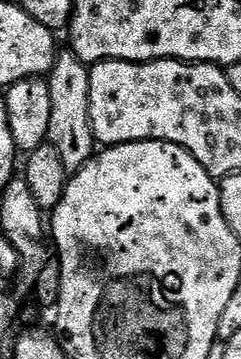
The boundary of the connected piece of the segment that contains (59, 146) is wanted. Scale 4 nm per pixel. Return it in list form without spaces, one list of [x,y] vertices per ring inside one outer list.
[[[72,52],[59,54],[47,78],[50,87],[50,131],[47,144],[62,155],[62,167],[69,175],[77,173],[97,152],[98,142],[90,123],[90,69]]]

